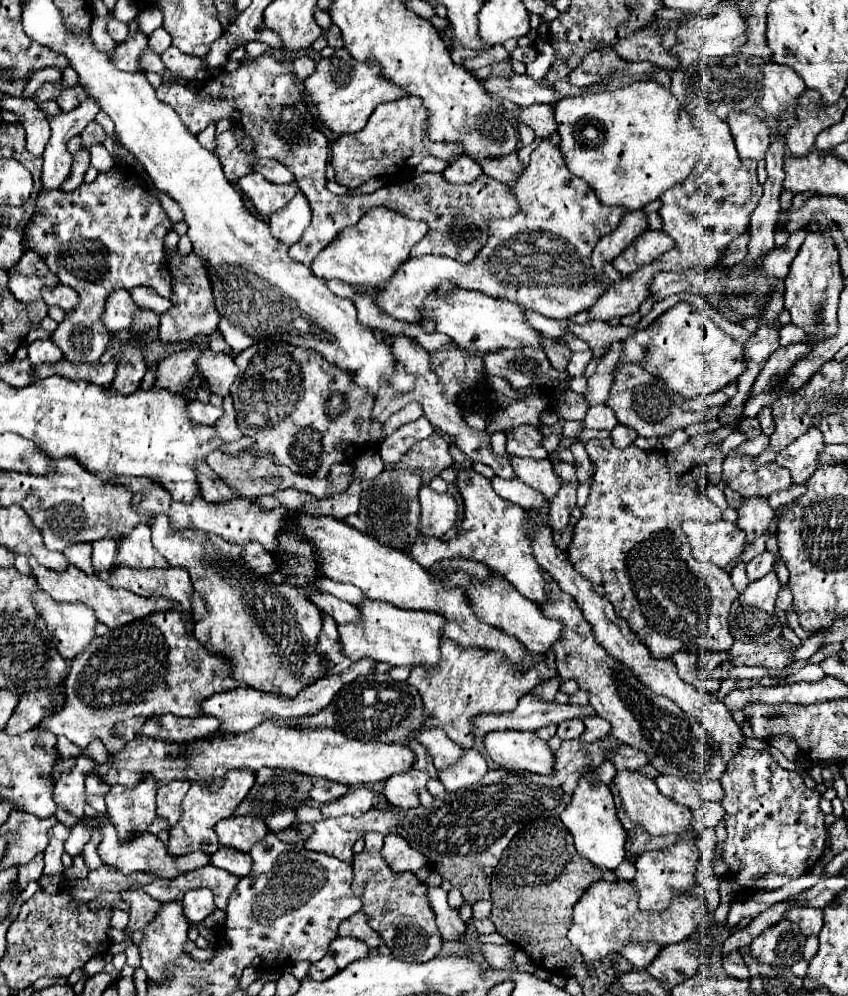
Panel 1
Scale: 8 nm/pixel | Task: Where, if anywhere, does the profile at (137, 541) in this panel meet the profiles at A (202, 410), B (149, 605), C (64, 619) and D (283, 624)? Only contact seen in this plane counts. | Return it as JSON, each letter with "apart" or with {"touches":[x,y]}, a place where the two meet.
{"A":"apart","B":"apart","C":"apart","D":{"touches":[155,548]}}

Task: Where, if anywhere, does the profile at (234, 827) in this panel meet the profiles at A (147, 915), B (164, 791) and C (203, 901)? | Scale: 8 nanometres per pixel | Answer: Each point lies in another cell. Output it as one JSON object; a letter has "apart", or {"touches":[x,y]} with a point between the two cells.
{"A":"apart","B":"apart","C":"apart"}

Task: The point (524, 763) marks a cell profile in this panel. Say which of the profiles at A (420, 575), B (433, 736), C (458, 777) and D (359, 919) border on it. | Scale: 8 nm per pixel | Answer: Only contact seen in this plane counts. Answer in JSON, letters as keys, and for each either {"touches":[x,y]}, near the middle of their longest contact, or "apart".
{"A":"apart","B":"apart","C":{"touches":[487,758]},"D":"apart"}

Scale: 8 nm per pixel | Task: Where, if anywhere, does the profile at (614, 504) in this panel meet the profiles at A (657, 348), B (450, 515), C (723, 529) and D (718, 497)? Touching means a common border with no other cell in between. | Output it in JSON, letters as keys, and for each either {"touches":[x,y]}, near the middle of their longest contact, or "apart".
{"A":"apart","B":"apart","C":{"touches":[696,520]},"D":{"touches":[710,499]}}

